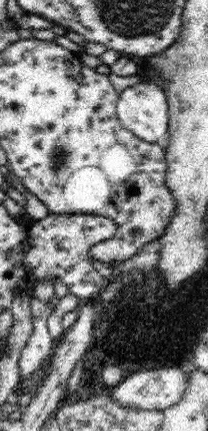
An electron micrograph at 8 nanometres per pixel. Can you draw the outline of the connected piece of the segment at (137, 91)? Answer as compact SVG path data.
M137 84L123 90L116 114L123 128L145 142L157 143L168 131L167 95L156 84Z

